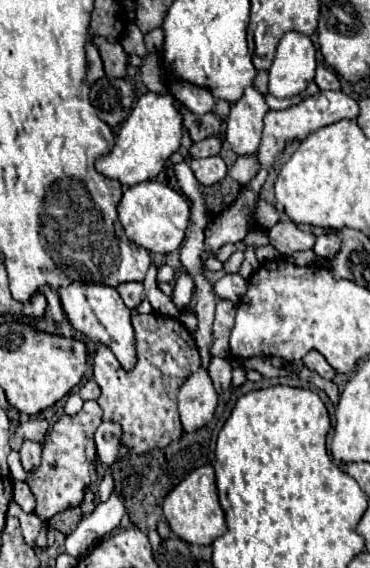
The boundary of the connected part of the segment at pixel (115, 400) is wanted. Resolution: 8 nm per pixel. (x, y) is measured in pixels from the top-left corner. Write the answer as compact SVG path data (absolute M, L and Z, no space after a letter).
M133 312L133 328L137 342L137 366L125 372L107 346L99 346L93 360L93 380L101 394L97 404L103 410L103 420L121 426L121 444L133 454L147 454L163 448L183 436L177 412L177 392L181 384L199 370L199 356L189 330L183 322L159 316Z

